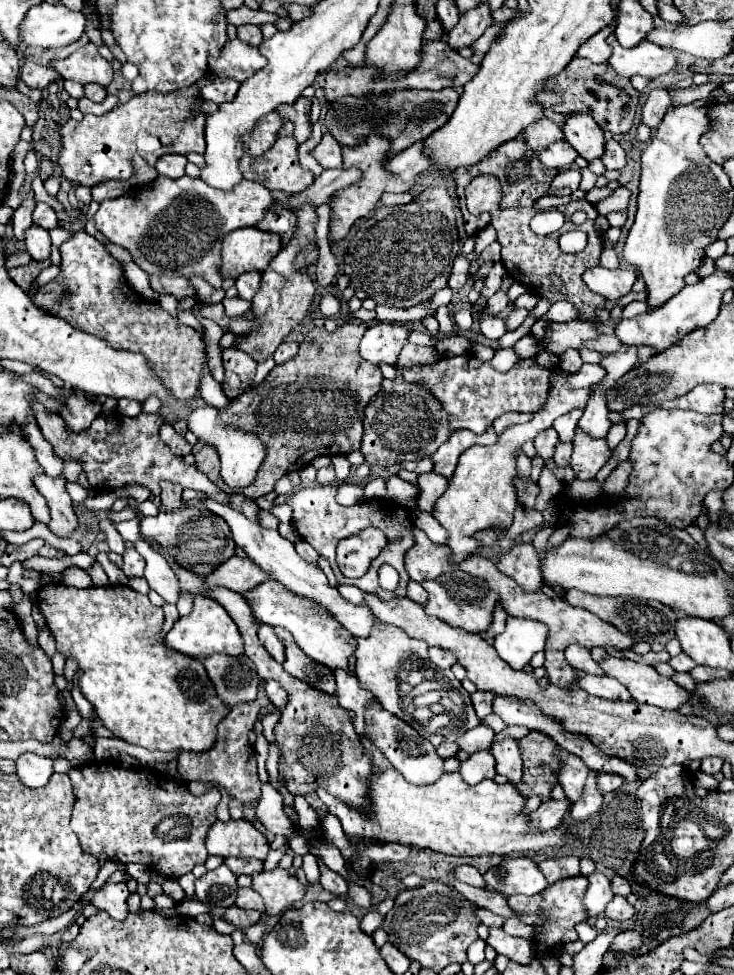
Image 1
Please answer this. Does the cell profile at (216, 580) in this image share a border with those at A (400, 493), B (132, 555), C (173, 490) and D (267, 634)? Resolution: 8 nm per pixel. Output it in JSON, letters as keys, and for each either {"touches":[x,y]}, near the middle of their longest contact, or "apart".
{"A":"apart","B":"apart","C":"apart","D":"apart"}

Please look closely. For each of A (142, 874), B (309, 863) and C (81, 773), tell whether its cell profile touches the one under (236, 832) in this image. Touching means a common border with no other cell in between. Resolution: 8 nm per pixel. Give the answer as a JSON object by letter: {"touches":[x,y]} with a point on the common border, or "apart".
{"A":"apart","B":"apart","C":{"touches":[205,838]}}

